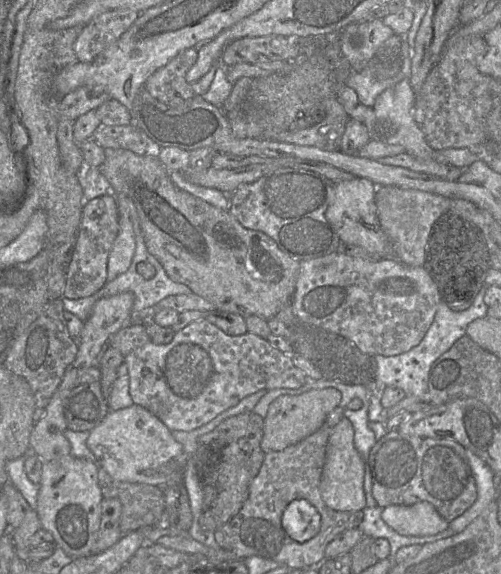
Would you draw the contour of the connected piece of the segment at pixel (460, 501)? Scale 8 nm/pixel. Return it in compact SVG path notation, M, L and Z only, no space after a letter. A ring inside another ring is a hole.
M397 430L388 431L370 450L367 465L372 477L372 495L381 508L429 502L450 523L477 499L466 449L452 439L402 436Z

